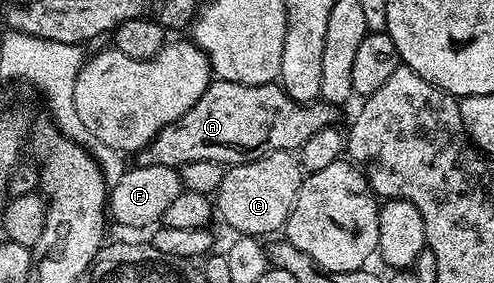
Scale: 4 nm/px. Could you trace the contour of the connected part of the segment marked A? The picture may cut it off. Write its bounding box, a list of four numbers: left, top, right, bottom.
[137,80,340,167]

